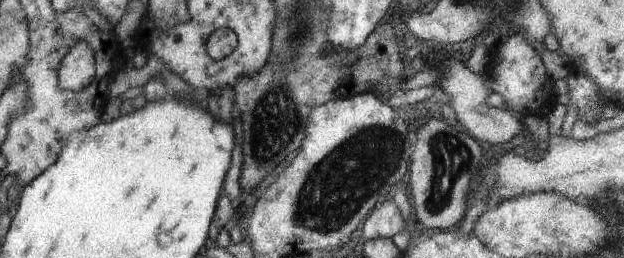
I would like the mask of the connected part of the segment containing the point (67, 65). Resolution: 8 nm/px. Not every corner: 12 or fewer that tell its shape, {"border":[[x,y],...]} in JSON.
{"border":[[85,40],[63,56],[59,86],[80,92],[95,79],[95,52]]}

